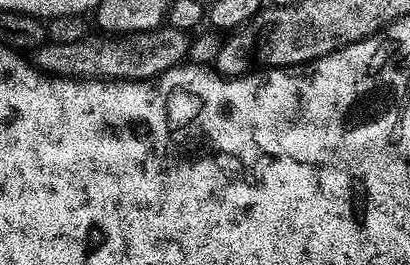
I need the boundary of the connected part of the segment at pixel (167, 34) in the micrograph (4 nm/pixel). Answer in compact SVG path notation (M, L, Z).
M160 27L122 35L88 35L77 43L57 43L52 40L34 50L33 61L44 72L76 79L106 79L109 81L148 81L174 65L184 64L191 52L192 38L182 29Z

